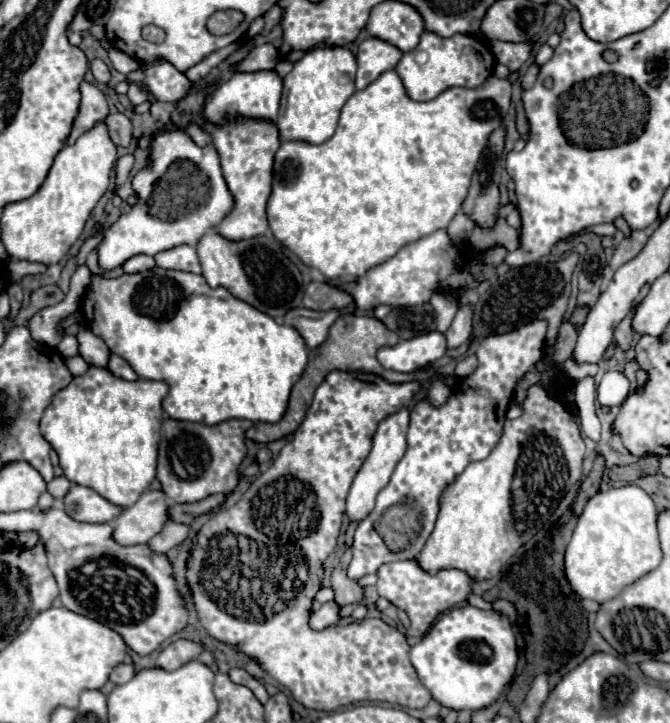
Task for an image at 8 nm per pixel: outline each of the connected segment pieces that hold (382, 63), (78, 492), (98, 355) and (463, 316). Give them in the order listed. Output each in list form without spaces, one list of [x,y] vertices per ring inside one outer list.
[[[366,38],[356,52],[356,62],[358,62],[356,90],[364,90],[382,72],[392,70],[400,58],[402,58],[402,52],[396,46],[380,38]]]
[[[74,484],[68,490],[62,502],[64,502],[64,512],[68,512],[68,516],[72,516],[78,522],[92,522],[92,524],[110,522],[122,512],[122,508],[110,504],[92,488],[78,484]]]
[[[80,326],[78,330],[78,354],[92,366],[98,368],[106,368],[108,366],[108,356],[110,356],[110,348],[104,344],[104,340],[100,340],[98,336],[94,336],[90,332],[88,326]]]
[[[462,306],[458,310],[452,326],[446,332],[448,348],[458,348],[460,344],[464,344],[470,338],[470,330],[472,330],[472,308],[470,306]]]

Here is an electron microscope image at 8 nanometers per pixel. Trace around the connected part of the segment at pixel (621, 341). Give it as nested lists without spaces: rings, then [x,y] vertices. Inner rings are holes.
[[[630,312],[616,328],[614,328],[614,340],[616,340],[616,344],[624,350],[624,352],[628,352],[630,348],[632,348],[632,328],[630,328],[630,320],[632,320],[632,314],[634,312]]]

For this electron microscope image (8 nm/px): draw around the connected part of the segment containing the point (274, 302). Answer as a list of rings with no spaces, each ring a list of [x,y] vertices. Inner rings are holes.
[[[210,230],[200,238],[196,250],[202,264],[202,276],[212,288],[222,286],[238,300],[252,304],[268,316],[284,316],[288,310],[302,304],[302,280],[296,278],[294,268],[284,256],[280,244],[268,240],[266,236],[230,242],[216,234],[216,230]]]

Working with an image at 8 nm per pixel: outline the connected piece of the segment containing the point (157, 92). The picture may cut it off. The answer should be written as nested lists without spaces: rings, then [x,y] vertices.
[[[162,58],[148,62],[148,64],[140,62],[138,68],[146,76],[144,86],[160,102],[176,102],[176,100],[184,98],[192,88],[192,82],[186,78],[186,74],[178,72],[172,64],[168,64]]]

